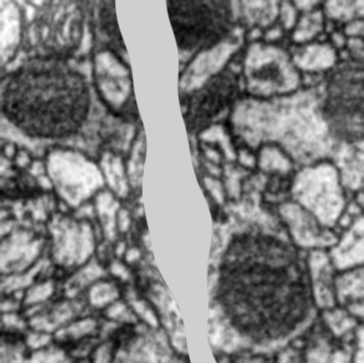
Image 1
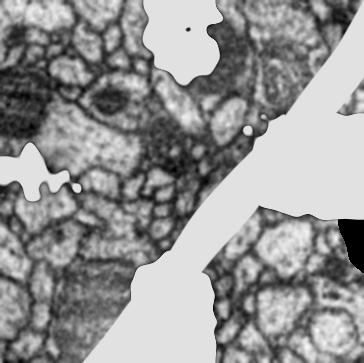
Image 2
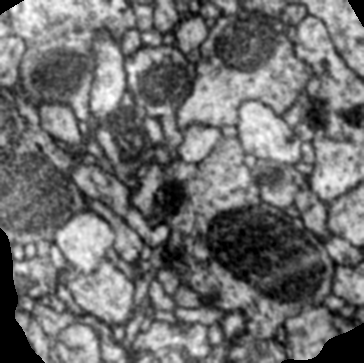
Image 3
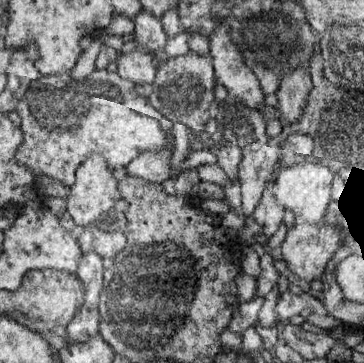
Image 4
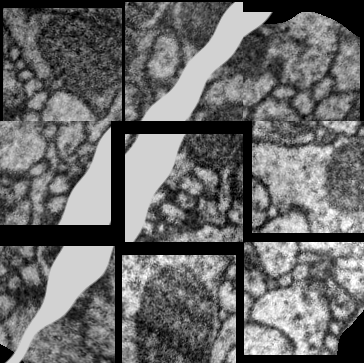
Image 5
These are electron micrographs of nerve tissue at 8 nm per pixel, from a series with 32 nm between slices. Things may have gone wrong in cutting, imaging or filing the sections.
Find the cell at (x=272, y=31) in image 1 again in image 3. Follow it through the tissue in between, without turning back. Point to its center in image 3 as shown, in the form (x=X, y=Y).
(x=153, y=39)

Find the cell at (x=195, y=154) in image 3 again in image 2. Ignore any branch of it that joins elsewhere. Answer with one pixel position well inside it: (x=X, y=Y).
(x=106, y=186)

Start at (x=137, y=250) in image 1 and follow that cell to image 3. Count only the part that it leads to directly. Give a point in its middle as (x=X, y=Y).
(x=186, y=297)

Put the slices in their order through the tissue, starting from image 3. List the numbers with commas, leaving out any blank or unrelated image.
3, 4, 5, 2, 1

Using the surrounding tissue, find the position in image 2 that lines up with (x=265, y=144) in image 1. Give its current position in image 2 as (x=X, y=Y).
(x=108, y=173)

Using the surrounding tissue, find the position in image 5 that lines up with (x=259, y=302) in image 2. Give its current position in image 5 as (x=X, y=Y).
(x=35, y=160)

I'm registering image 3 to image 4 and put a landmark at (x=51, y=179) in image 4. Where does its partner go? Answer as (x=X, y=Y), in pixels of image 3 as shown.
(x=296, y=105)

